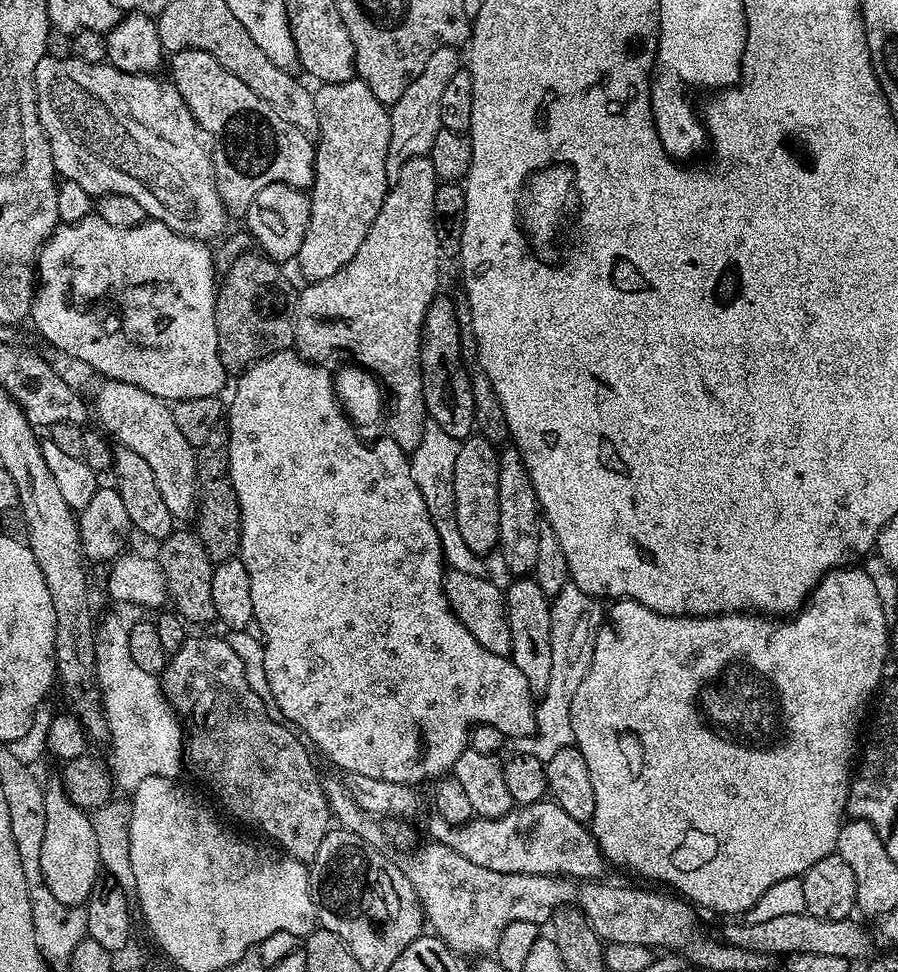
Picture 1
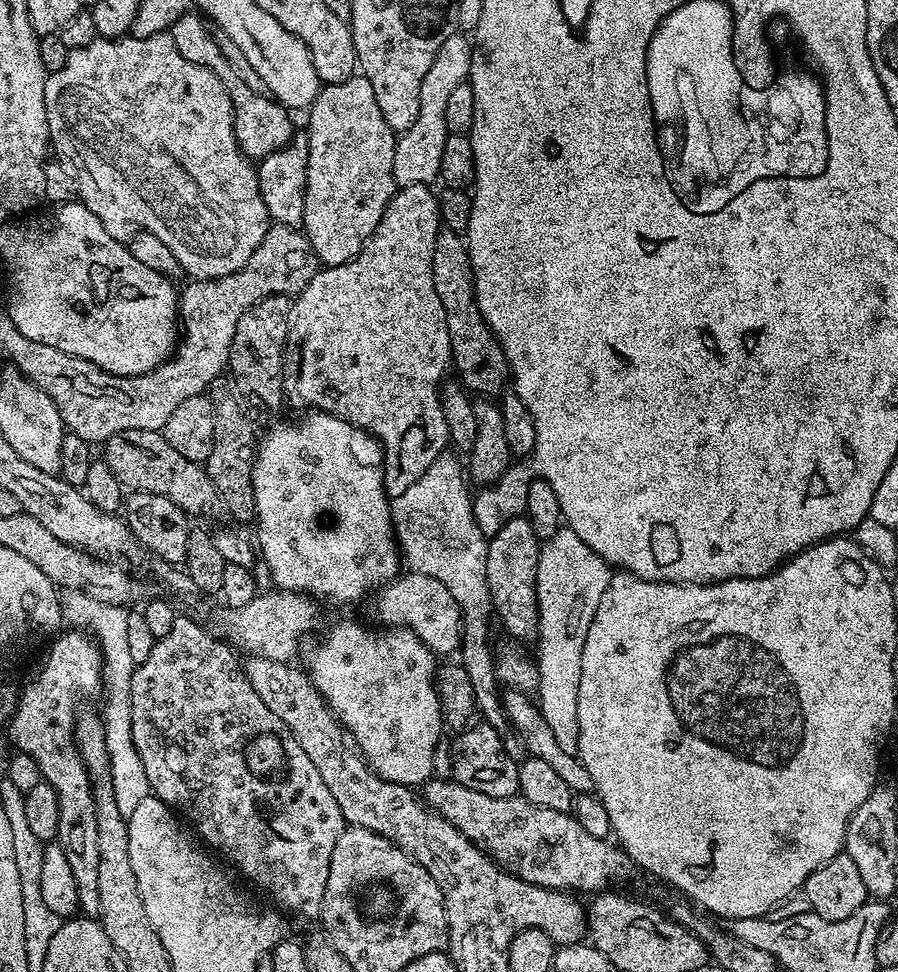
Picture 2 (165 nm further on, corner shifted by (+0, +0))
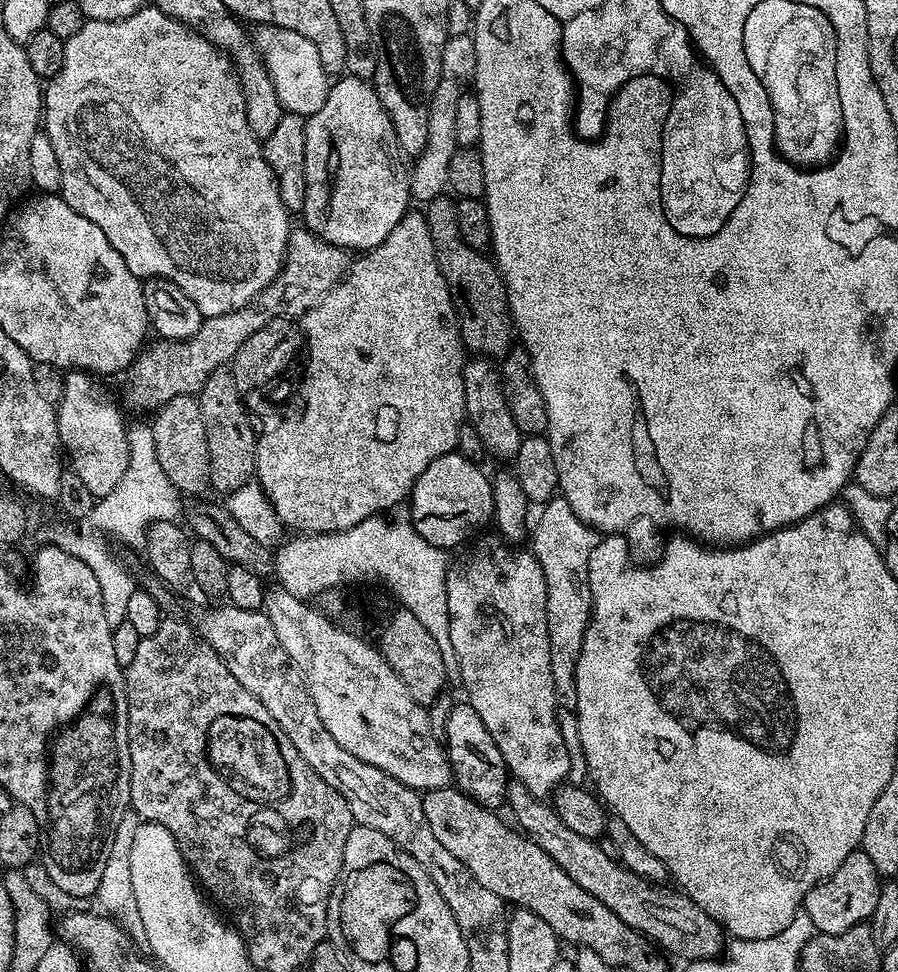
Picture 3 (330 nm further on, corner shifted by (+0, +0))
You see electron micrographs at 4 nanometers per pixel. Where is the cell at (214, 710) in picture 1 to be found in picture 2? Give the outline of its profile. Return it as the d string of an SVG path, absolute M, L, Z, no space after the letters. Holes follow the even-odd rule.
M184 614L177 615L174 630L170 630L170 634L166 634L166 638L156 641L154 650L150 650L150 658L146 658L146 662L138 664L132 675L130 682L132 741L138 750L138 756L142 758L142 768L146 770L151 795L166 802L169 808L179 813L191 825L194 832L194 827L196 827L195 835L209 849L217 848L222 855L228 856L229 862L246 879L253 880L262 891L269 892L272 895L271 903L273 905L279 906L281 909L289 908L290 911L297 912L300 916L316 918L320 915L320 903L326 894L326 878L330 878L330 854L334 854L334 846L338 842L342 830L346 827L346 821L342 810L338 810L338 802L334 802L334 794L330 794L326 782L322 782L322 774L318 774L314 762L310 762L310 758L306 758L306 750L302 750L302 746L298 746L298 742L292 731L286 726L286 722L282 722L282 718L276 717L271 712L270 706L266 706L266 702L262 702L262 698L258 698L258 690L254 690L254 686L250 686L241 661L239 659L236 661L235 654L237 655L233 645L225 642L219 635L211 636L198 621L191 620Z

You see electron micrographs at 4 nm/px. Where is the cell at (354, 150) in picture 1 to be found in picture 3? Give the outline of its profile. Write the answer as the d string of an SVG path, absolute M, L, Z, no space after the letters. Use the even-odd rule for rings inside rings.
M347 74L337 80L329 87L322 110L306 120L306 202L302 219L327 244L345 250L357 248L357 253L363 254L386 242L386 234L410 210L410 168L375 87Z

